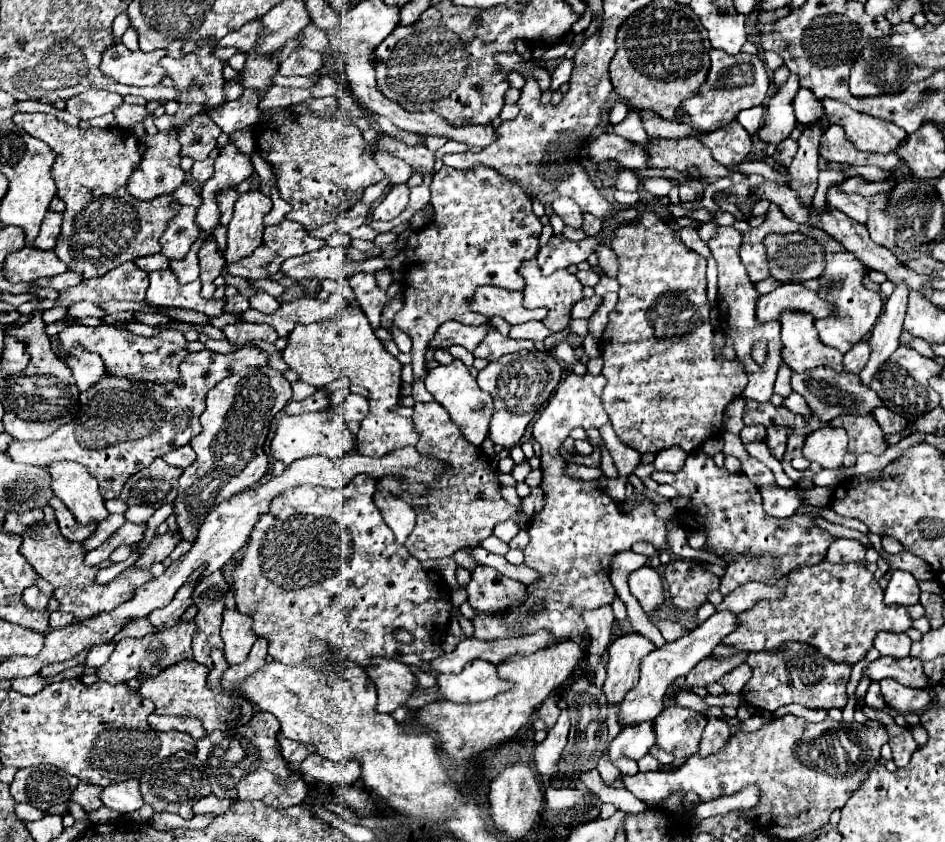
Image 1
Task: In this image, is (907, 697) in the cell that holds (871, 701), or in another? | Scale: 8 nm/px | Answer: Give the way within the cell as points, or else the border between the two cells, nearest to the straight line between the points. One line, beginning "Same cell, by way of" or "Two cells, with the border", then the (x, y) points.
Two cells, with the border (879, 682), (881, 687), (881, 694), (884, 696), (888, 710)

